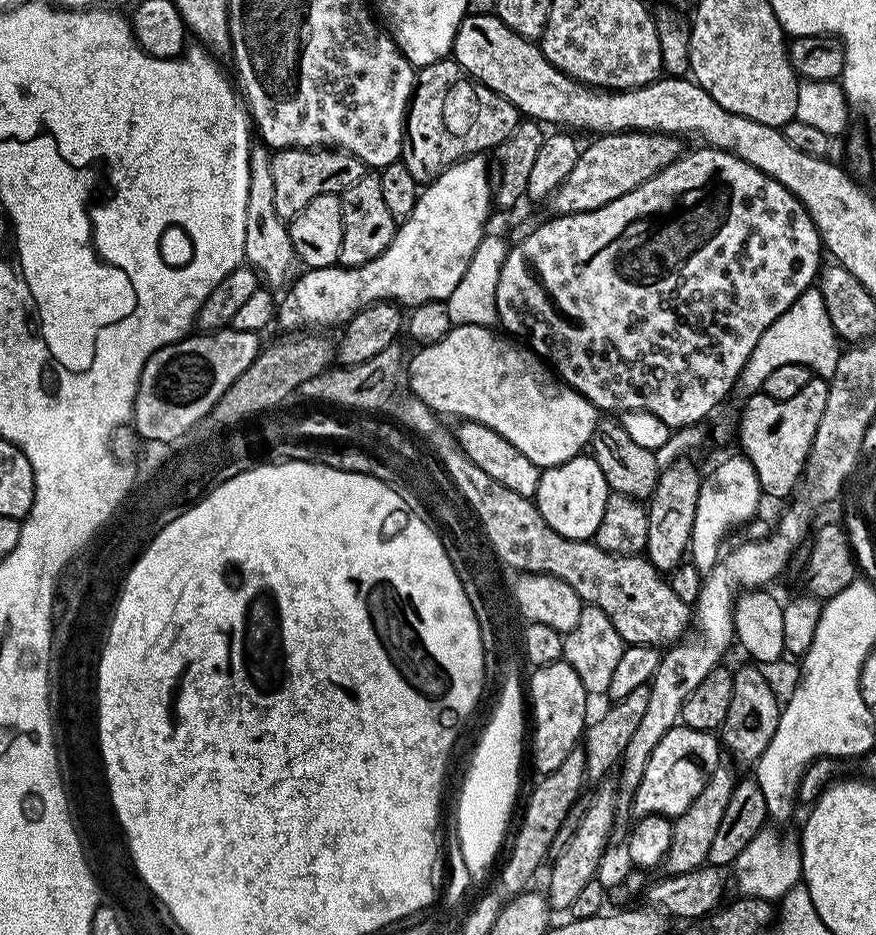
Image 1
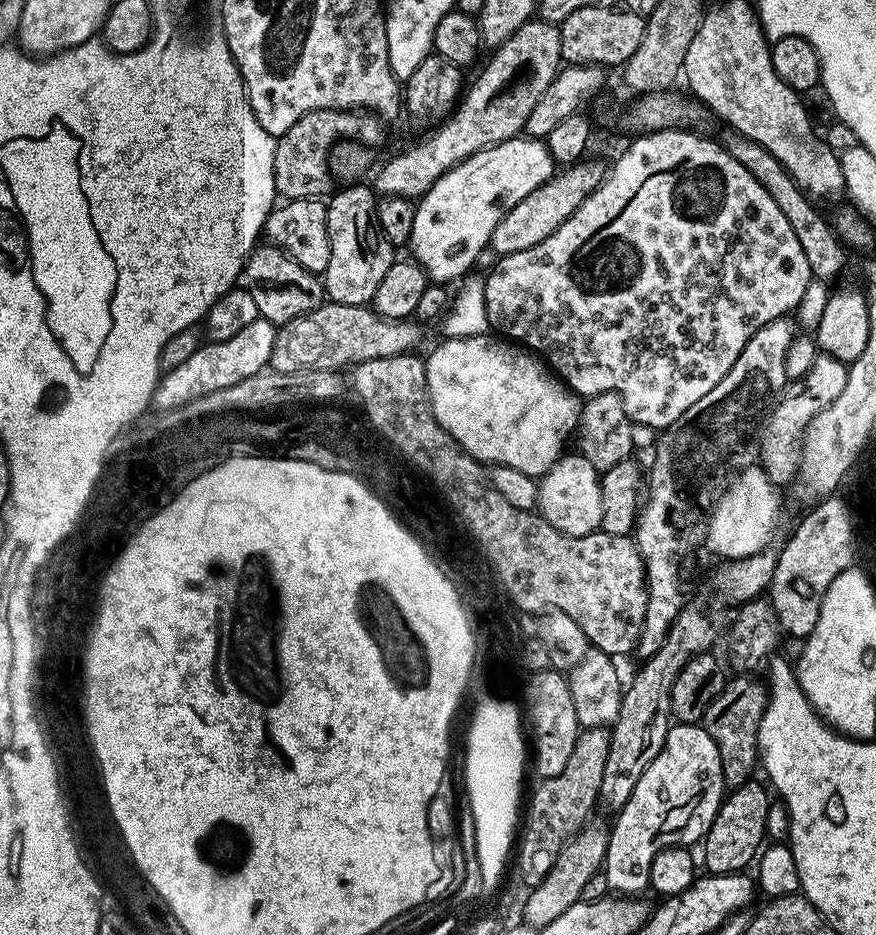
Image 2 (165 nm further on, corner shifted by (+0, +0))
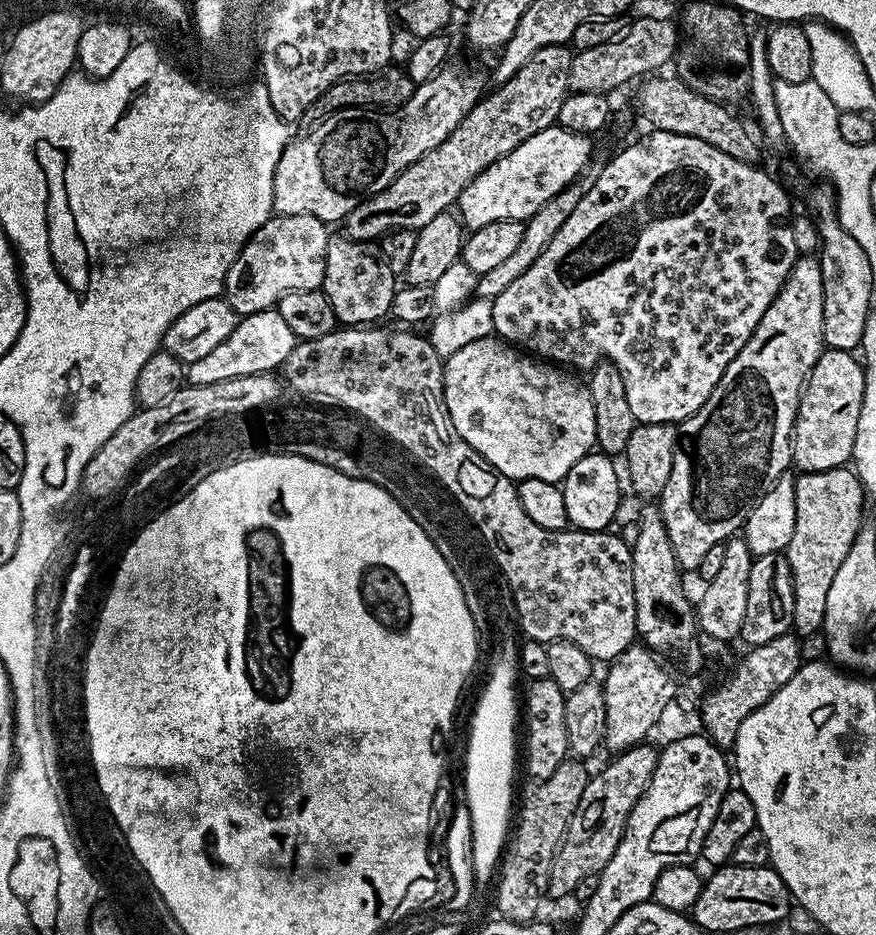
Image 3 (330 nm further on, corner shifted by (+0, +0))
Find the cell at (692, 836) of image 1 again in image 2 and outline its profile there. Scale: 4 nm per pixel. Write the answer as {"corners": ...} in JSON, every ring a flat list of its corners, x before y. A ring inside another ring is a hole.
{"corners":[[736,674,729,679,728,685,710,702,702,727,714,738,718,748,718,758,722,768,722,778,729,789,749,783,752,767,758,764,756,735,768,705,768,689,763,679,752,674]]}

